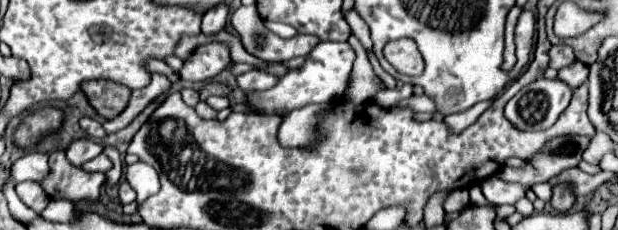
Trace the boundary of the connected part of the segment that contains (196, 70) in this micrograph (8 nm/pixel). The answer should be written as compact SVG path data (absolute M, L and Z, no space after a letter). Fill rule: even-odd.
M207 43L199 45L189 59L183 61L183 67L179 71L181 79L191 83L203 83L207 79L213 79L217 73L221 73L229 63L229 45L227 43Z

